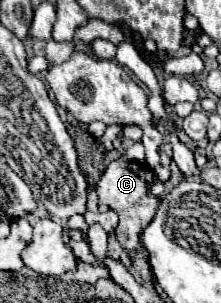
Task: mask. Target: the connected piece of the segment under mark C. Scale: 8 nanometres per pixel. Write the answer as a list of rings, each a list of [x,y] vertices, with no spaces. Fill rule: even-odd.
[[[111,161],[109,167],[105,169],[105,173],[101,175],[99,183],[97,183],[97,193],[99,199],[103,203],[109,205],[109,209],[113,209],[119,215],[119,223],[115,227],[115,235],[123,247],[123,251],[129,255],[129,259],[133,261],[139,277],[143,279],[143,285],[151,287],[153,285],[153,271],[149,267],[149,255],[139,239],[143,227],[147,227],[147,223],[151,223],[151,219],[155,217],[161,201],[159,197],[153,197],[149,191],[155,183],[155,173],[143,163],[137,161]]]

